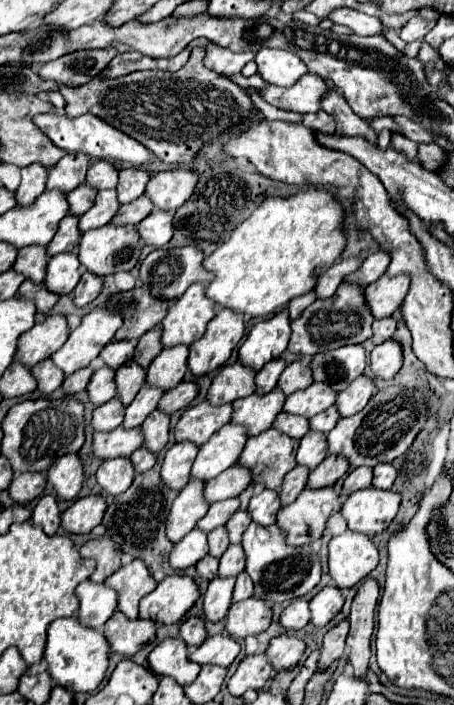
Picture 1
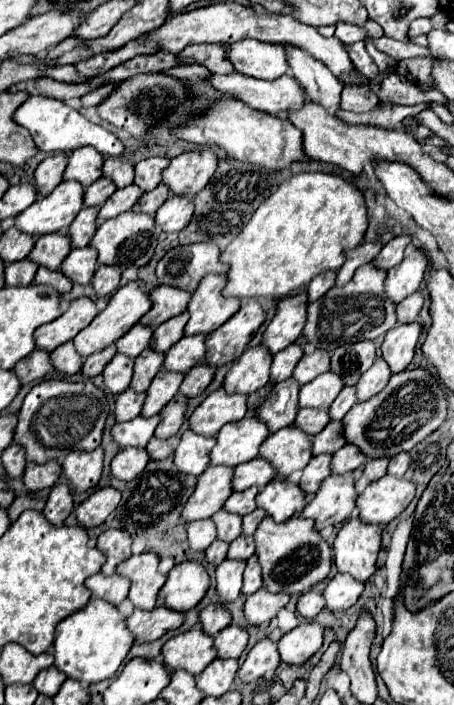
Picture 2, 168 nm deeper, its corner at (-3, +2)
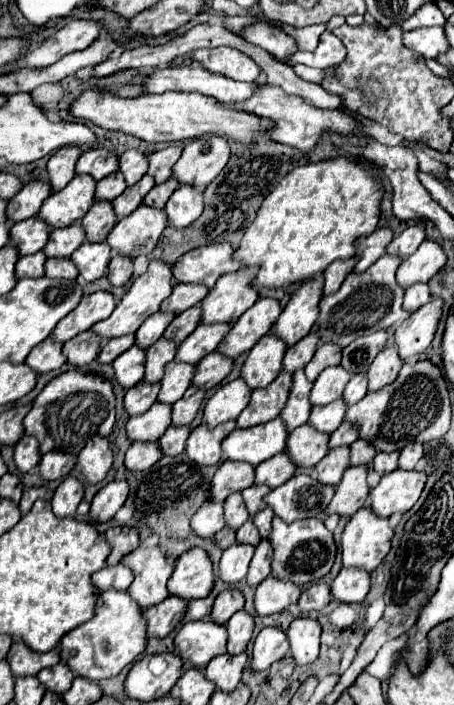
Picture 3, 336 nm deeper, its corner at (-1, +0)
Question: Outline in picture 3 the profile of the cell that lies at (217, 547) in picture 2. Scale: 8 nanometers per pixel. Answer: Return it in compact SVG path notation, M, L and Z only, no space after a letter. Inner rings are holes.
M223 528L215 534L215 544L221 548L221 550L227 550L229 546L235 544L235 532L229 530L229 528Z

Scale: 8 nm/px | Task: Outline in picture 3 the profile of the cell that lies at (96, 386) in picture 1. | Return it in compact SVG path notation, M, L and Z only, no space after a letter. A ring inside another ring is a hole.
M131 346L119 358L115 358L113 370L115 370L115 380L121 384L121 388L129 390L141 382L145 372L143 362L145 362L145 350L135 350L135 346Z

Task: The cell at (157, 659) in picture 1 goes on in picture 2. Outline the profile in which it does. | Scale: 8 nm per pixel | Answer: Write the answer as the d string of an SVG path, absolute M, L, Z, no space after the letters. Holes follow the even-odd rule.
M187 630L173 636L163 646L163 662L169 670L187 670L193 674L203 672L203 668L217 658L213 648L213 638L203 630Z

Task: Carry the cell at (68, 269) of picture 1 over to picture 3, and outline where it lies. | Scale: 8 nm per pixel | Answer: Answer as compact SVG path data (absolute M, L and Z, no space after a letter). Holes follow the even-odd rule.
M85 242L73 252L71 260L77 266L79 274L87 282L93 282L107 272L107 264L111 260L111 248L105 242L101 242L101 244Z

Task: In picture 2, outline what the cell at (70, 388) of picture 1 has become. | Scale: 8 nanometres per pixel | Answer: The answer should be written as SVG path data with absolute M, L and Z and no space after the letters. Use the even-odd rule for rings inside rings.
M115 344L103 348L103 350L97 352L97 354L91 354L91 356L85 360L81 374L83 374L85 378L93 378L93 376L101 374L103 368L109 364L109 360L111 360L115 354L117 354L117 346L115 346Z

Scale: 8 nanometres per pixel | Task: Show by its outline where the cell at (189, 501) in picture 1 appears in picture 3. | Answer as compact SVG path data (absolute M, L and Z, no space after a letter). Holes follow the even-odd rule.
M223 462L211 482L211 502L223 502L229 494L253 484L253 466L247 462Z

